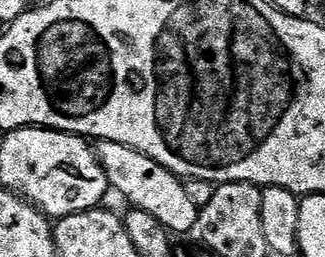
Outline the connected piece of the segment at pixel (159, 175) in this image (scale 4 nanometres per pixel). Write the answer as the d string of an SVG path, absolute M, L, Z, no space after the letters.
M99 141L97 145L99 162L101 163L108 186L115 189L128 202L128 206L141 209L153 215L172 234L187 233L196 228L199 224L199 209L193 207L189 195L185 192L183 181L170 173L161 163L149 159L141 151L137 151L128 145L113 143L112 141Z

